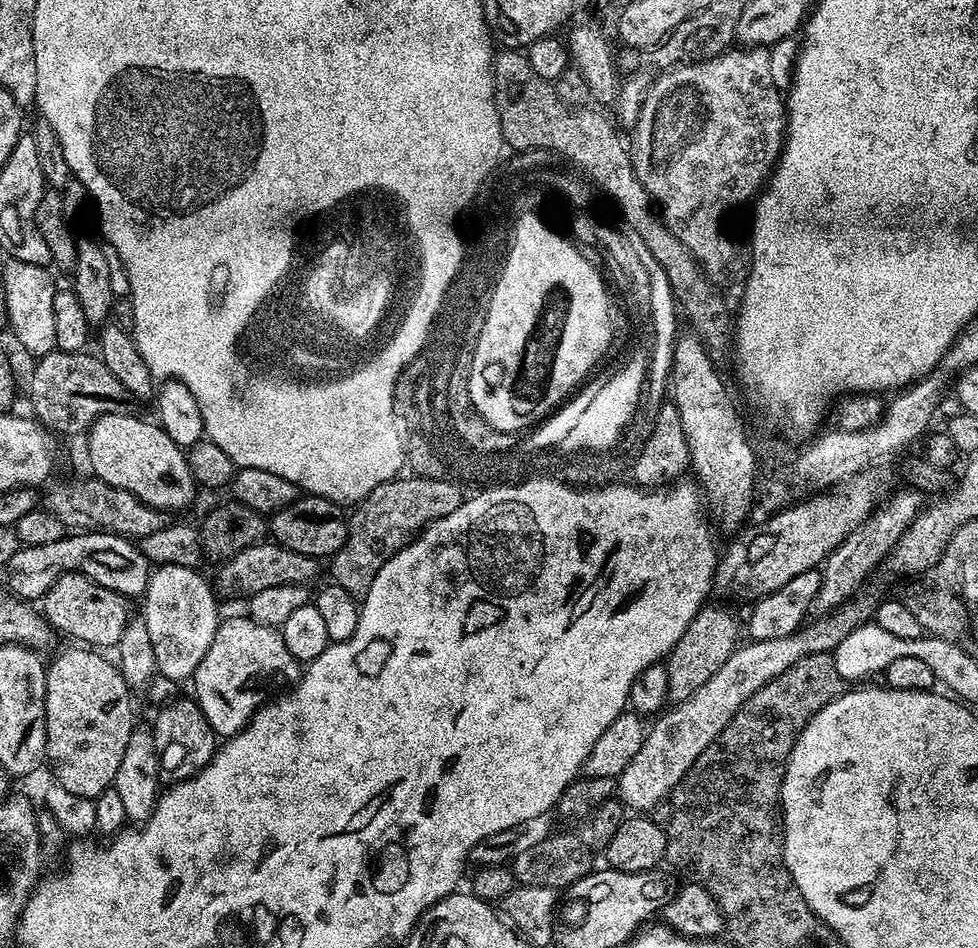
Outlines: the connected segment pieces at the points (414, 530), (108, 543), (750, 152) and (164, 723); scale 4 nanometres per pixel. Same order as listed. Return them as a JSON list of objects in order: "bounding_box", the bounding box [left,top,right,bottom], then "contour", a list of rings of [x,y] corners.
[{"bounding_box":[330,474,458,601],"contour":[[[404,474],[378,486],[359,501],[353,507],[356,509],[352,516],[350,512],[347,517],[346,542],[330,557],[331,579],[355,600],[363,601],[364,596],[370,594],[374,578],[378,578],[378,570],[382,570],[382,566],[386,566],[386,562],[394,558],[394,554],[411,544],[428,525],[453,512],[458,499],[452,485],[437,484],[434,479],[415,474]]]},{"bounding_box":[6,530,150,602],"contour":[[[103,530],[68,534],[64,539],[46,546],[21,546],[6,568],[9,571],[8,588],[12,591],[9,593],[24,602],[36,602],[43,598],[63,572],[80,572],[98,582],[98,586],[106,586],[106,590],[114,590],[125,598],[143,597],[150,575],[148,559],[129,537]]]},{"bounding_box":[627,46,786,273],"contour":[[[744,46],[739,50],[741,52],[729,50],[721,56],[711,56],[708,60],[689,62],[661,71],[660,77],[649,86],[648,93],[645,94],[644,101],[640,104],[640,113],[637,114],[636,125],[632,128],[632,144],[630,140],[627,145],[628,157],[632,160],[636,182],[641,184],[644,191],[652,197],[664,226],[670,230],[670,234],[674,234],[674,238],[678,238],[678,242],[682,242],[682,246],[686,246],[686,250],[690,250],[696,263],[709,273],[722,271],[728,255],[732,252],[732,244],[728,241],[727,234],[724,233],[724,223],[727,222],[728,215],[739,204],[746,203],[747,205],[763,189],[776,166],[776,161],[780,158],[780,149],[784,147],[786,135],[786,104],[782,99],[781,89],[780,92],[776,89],[776,80],[772,77],[772,60],[768,57],[769,49]]]},{"bounding_box":[150,698,218,782],"contour":[[[177,698],[169,699],[167,703],[164,704],[166,705],[165,708],[157,714],[156,721],[150,724],[150,731],[156,743],[156,753],[160,759],[160,775],[168,782],[189,780],[192,776],[198,775],[199,772],[212,761],[212,757],[216,755],[218,747],[216,731],[210,726],[210,722],[206,722],[206,714],[202,714],[202,710],[195,699],[176,699]]]}]

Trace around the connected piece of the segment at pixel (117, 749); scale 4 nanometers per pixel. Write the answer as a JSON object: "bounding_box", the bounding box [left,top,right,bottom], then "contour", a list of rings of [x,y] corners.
{"bounding_box":[44,646,134,800],"contour":[[[72,646],[53,664],[46,668],[44,685],[46,686],[46,749],[47,763],[52,763],[55,783],[70,790],[71,794],[80,795],[91,800],[102,795],[106,789],[116,783],[118,766],[122,762],[122,754],[126,754],[126,742],[134,731],[132,724],[132,696],[123,674],[115,663],[107,660],[107,655],[84,646]]]}

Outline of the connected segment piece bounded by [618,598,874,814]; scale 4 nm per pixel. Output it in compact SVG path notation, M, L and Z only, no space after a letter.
M853 598L847 604L841 604L825 619L828 621L817 628L805 627L795 635L741 643L730 654L730 658L722 662L718 674L714 674L710 682L702 682L702 686L698 686L698 690L694 690L690 698L679 701L663 714L657 715L654 720L656 725L647 729L642 750L634 754L630 766L626 766L626 770L622 770L618 778L618 799L625 809L644 814L656 804L665 803L678 786L678 782L688 773L690 766L694 766L702 750L706 750L706 746L710 746L710 742L714 742L714 738L722 734L722 730L732 721L736 711L759 688L766 686L766 682L770 682L778 674L782 674L782 670L794 666L798 658L815 652L831 653L851 631L873 615L873 601L860 599Z

